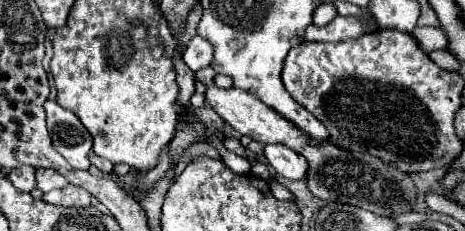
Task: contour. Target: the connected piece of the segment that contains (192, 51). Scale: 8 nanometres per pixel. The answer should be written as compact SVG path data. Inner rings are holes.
M196 35L196 37L192 37L190 43L186 45L182 59L184 59L184 63L196 73L198 69L204 69L206 65L210 65L212 45L206 43L206 39L202 39L202 37Z

